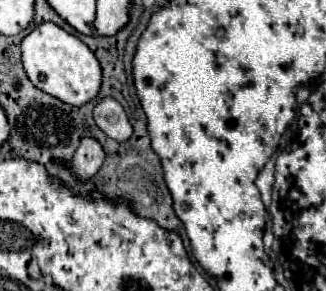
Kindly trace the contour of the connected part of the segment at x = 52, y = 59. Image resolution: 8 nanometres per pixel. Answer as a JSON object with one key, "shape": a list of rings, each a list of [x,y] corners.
{"shape":[[[50,21],[40,23],[22,39],[22,67],[34,87],[76,107],[96,97],[102,81],[100,63],[94,53],[78,37],[66,33]]]}

